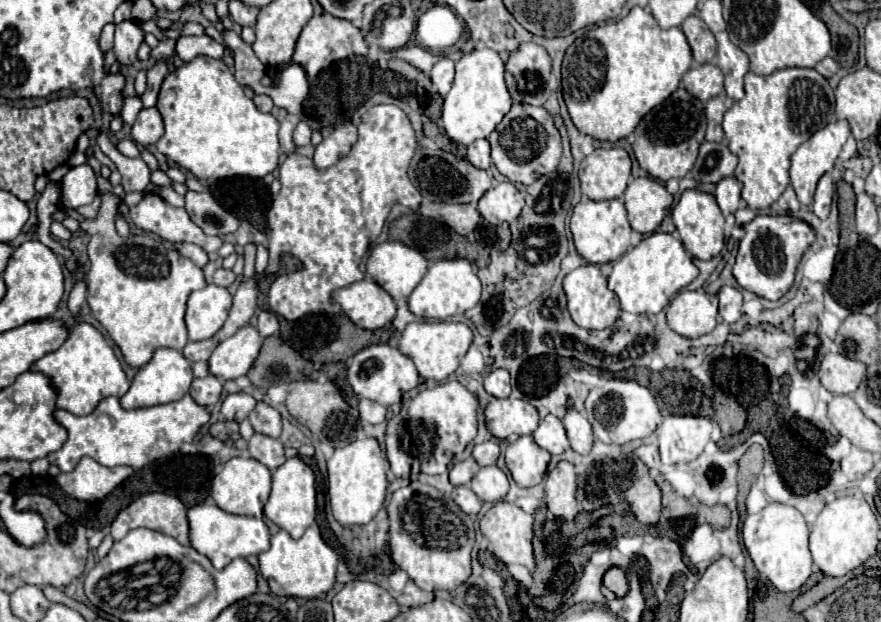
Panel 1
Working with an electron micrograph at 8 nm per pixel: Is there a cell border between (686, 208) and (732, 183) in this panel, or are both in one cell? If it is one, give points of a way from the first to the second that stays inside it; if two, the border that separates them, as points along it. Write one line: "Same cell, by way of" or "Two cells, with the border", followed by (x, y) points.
Two cells, with the border (713, 194), (714, 198), (716, 199), (716, 202), (718, 203), (718, 206), (720, 207), (720, 210), (722, 211), (722, 214), (727, 219)

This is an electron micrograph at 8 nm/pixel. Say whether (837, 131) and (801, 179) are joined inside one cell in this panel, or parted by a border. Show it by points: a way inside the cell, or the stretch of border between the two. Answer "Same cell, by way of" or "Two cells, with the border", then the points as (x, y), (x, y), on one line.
Same cell, by way of (837, 141), (821, 158), (815, 169)

